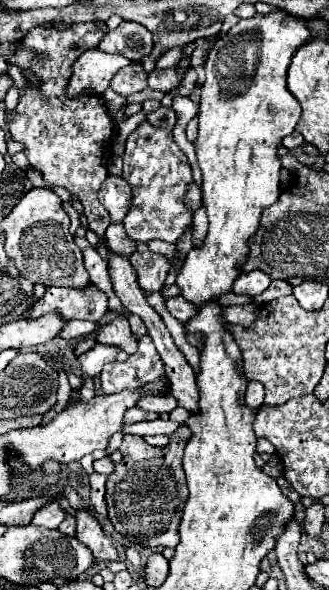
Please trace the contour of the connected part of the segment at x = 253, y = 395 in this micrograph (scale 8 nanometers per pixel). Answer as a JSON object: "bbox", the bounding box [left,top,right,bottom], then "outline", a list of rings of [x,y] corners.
{"bbox":[246,381,264,409],"outline":[[[250,381],[248,389],[246,389],[246,405],[252,409],[258,409],[264,403],[264,385],[260,385],[260,381]]]}

